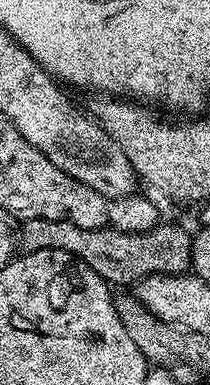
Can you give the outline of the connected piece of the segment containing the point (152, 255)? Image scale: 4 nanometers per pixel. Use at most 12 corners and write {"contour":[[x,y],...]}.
{"contour":[[25,219],[24,252],[61,249],[108,285],[182,275],[192,232]]}

